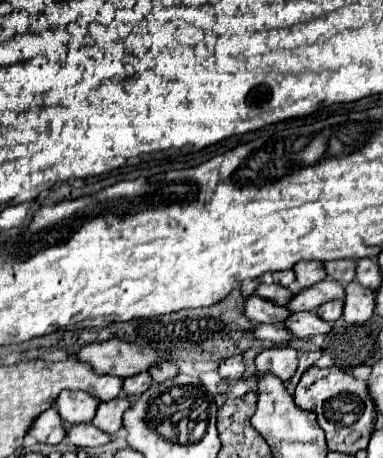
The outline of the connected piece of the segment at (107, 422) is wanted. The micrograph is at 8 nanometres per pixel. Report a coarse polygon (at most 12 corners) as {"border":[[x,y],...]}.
{"border":[[116,397],[98,407],[92,423],[114,435],[130,401]]}

